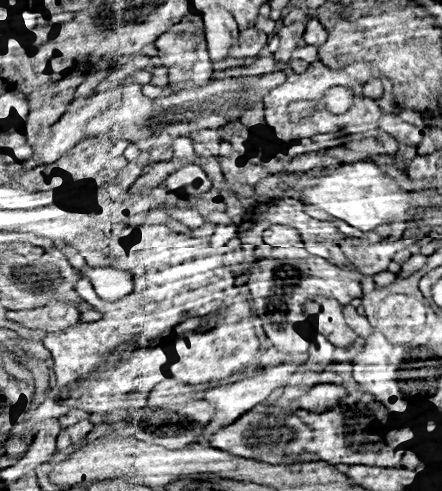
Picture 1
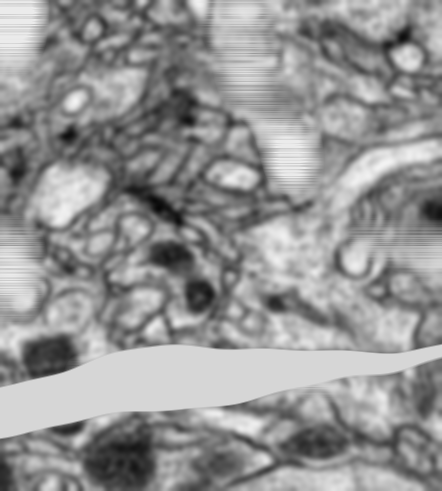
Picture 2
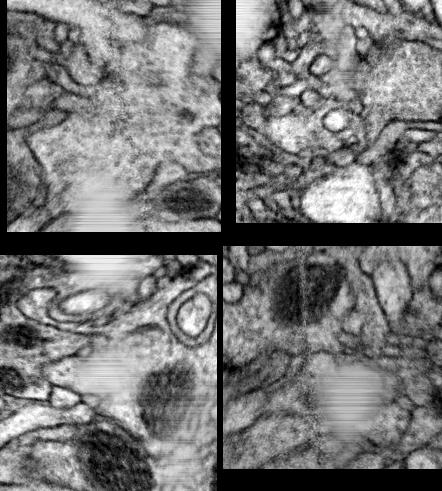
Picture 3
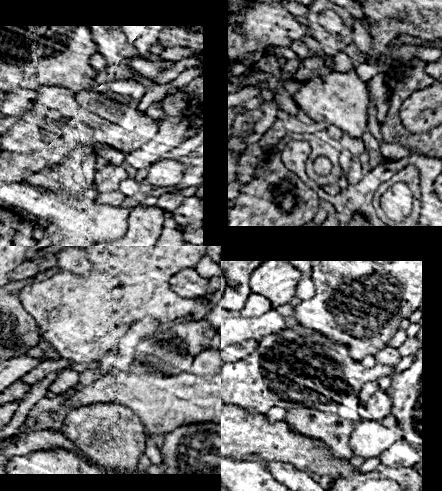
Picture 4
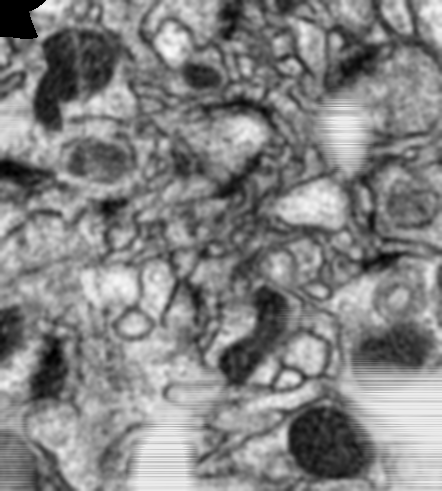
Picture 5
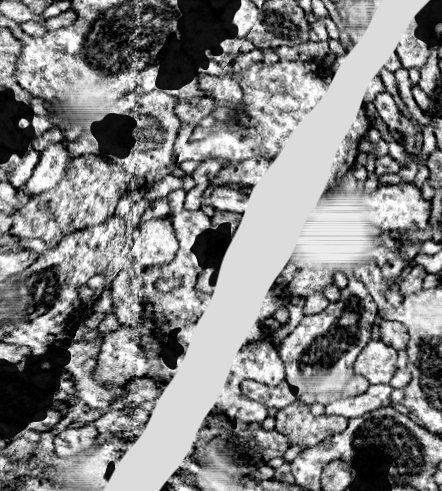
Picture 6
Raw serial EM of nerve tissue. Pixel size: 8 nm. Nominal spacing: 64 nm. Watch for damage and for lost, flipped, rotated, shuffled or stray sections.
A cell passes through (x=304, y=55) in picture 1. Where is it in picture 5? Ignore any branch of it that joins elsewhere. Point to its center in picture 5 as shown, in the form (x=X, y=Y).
(x=255, y=96)

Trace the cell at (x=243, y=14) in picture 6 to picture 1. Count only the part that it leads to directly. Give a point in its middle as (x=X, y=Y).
(x=221, y=33)

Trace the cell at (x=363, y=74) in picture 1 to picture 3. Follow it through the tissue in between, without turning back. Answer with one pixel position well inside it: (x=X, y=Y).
(x=341, y=90)

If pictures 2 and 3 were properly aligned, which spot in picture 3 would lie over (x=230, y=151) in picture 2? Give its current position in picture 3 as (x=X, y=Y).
(x=422, y=440)

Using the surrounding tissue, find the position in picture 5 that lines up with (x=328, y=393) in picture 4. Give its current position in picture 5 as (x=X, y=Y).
(x=357, y=460)

